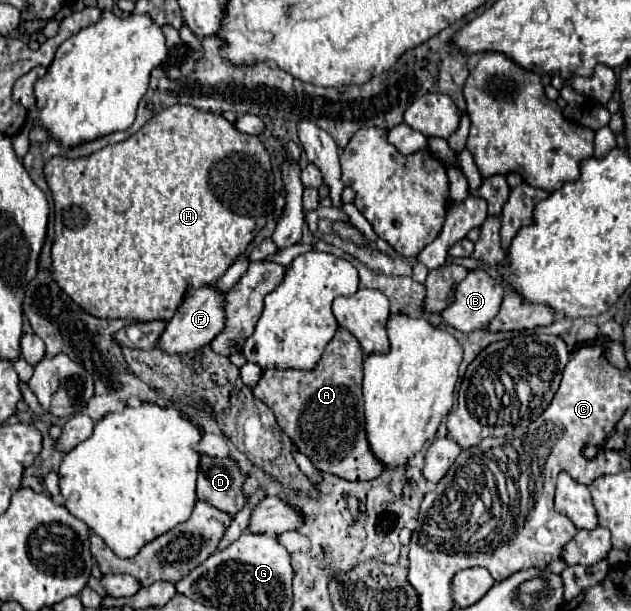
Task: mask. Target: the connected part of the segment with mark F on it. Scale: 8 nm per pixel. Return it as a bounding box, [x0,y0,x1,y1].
[158,287,224,355]

